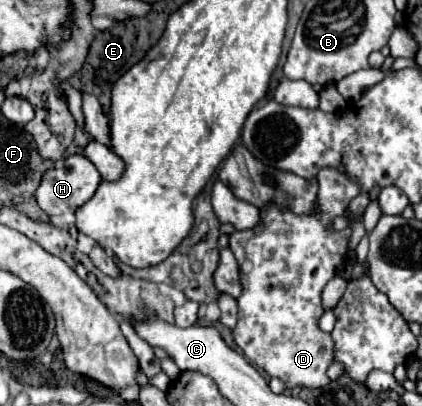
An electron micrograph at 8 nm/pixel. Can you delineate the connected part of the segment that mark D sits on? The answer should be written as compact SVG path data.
M323 169L319 171L319 193L315 201L313 215L295 215L291 211L281 211L275 203L269 203L261 211L261 223L247 231L233 231L229 235L229 249L233 251L239 263L241 277L241 295L239 321L233 329L235 343L243 349L245 357L257 367L265 369L267 375L279 377L287 389L293 387L325 387L331 379L327 377L329 365L333 359L333 339L329 333L319 329L319 317L325 313L321 303L321 291L337 273L337 267L349 259L349 237L351 227L343 231L333 229L333 219L341 217L347 209L347 203L359 195L359 185L343 179L337 171Z

